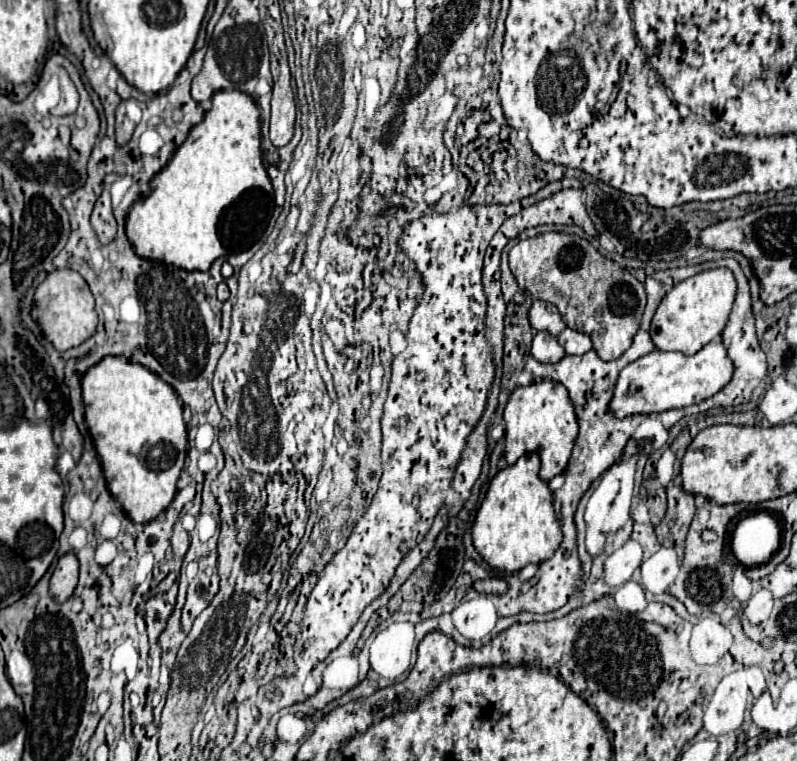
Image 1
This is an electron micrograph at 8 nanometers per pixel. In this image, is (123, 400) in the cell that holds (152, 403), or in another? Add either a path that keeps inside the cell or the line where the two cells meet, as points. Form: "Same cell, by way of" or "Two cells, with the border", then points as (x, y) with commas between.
Same cell, by way of (139, 393)

